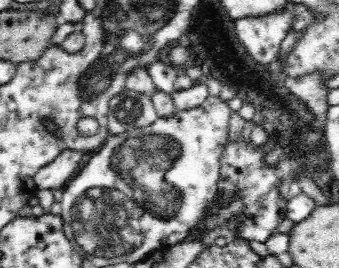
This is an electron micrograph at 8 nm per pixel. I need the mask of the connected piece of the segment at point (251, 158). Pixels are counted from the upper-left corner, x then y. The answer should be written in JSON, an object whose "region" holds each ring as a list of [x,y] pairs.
{"region":[[[229,142],[220,160],[220,180],[217,188],[223,191],[237,191],[239,195],[227,208],[220,210],[217,216],[212,216],[207,221],[207,227],[214,229],[220,223],[228,221],[232,215],[243,211],[243,226],[241,238],[243,240],[254,240],[265,243],[270,235],[276,232],[280,222],[286,218],[286,197],[279,193],[281,183],[280,174],[277,170],[263,165],[260,146],[250,142]]]}

